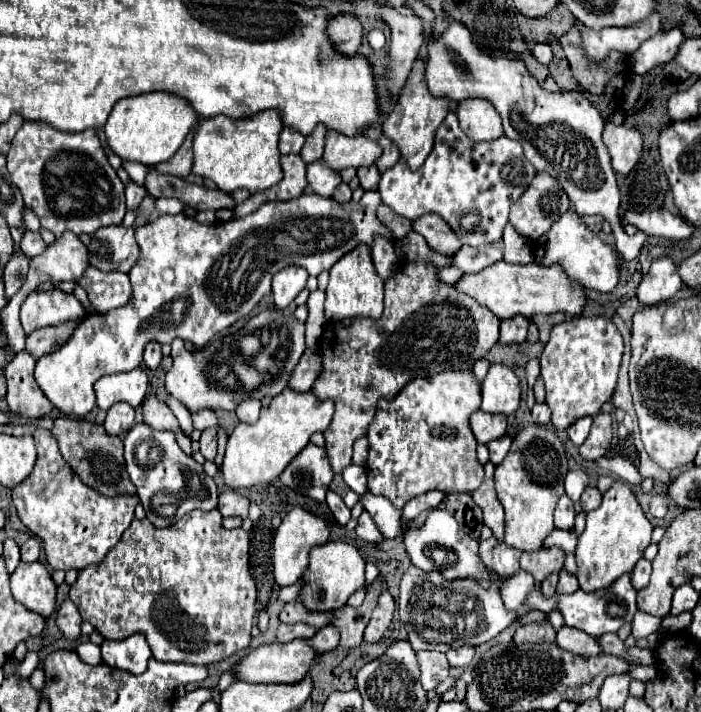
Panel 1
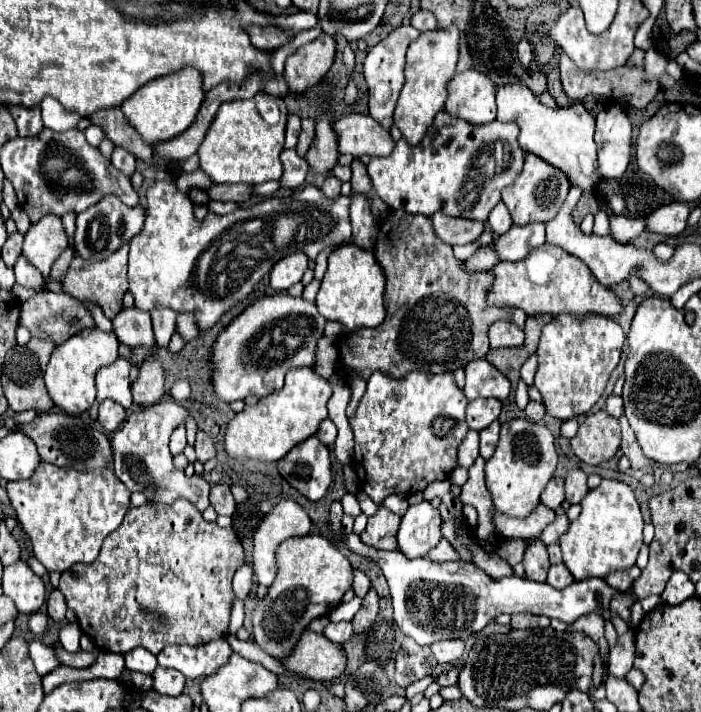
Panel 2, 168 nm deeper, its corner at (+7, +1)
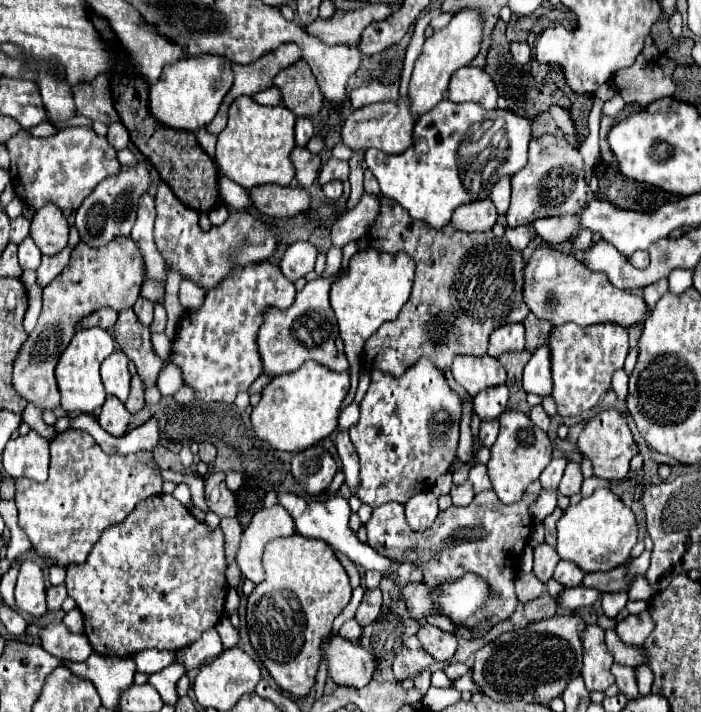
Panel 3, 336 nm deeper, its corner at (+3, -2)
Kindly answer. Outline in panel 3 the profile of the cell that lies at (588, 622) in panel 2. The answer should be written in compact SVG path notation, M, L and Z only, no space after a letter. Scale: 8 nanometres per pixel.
M608 631L608 633L606 633L606 647L608 647L608 651L612 653L614 663L628 665L628 667L636 667L636 665L642 663L642 661L640 661L642 647L628 647L628 645L624 645L624 643L618 639L616 631Z

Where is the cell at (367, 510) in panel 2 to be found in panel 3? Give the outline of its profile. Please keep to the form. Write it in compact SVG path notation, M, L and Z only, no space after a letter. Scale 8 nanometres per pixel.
M340 431L335 439L335 446L342 462L345 483L351 493L356 494L359 486L359 457L347 431Z

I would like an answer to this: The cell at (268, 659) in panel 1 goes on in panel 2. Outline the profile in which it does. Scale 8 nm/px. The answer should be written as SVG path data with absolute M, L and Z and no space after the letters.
M306 630L294 652L282 660L282 664L308 680L332 682L346 670L346 652L342 646L332 644L324 634Z

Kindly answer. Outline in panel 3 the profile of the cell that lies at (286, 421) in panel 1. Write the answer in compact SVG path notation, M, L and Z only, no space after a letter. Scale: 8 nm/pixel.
M306 361L290 375L278 375L264 387L250 421L252 431L276 451L302 451L326 439L338 425L338 407L350 389L350 375L334 373L314 361Z

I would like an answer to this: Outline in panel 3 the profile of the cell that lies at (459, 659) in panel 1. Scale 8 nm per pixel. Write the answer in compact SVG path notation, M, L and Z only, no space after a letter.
M432 625L420 627L418 639L420 639L422 647L436 661L450 661L456 653L456 647L458 647L458 639L452 633L446 633L446 631L442 631L438 627L432 627Z

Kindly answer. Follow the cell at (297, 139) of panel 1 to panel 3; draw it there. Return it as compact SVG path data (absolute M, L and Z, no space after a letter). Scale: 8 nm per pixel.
M298 117L296 119L296 145L306 147L310 137L314 135L314 125L310 117Z

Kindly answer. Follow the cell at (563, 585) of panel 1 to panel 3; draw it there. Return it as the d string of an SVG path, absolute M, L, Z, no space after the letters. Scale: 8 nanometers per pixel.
M560 561L556 565L554 579L560 585L564 585L564 587L578 587L578 585L582 585L582 577L584 577L584 573L570 561Z

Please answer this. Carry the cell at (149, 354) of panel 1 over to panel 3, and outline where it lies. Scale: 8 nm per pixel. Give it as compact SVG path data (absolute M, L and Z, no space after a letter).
M138 297L138 301L134 303L134 313L136 313L138 321L140 321L144 327L150 327L150 323L152 323L152 313L154 313L154 303L148 301L148 299Z

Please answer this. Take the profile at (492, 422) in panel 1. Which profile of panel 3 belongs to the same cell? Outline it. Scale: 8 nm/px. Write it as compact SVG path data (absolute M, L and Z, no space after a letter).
M506 385L502 387L490 387L490 391L482 391L480 395L474 397L474 413L482 421L492 421L498 419L508 405L508 389Z

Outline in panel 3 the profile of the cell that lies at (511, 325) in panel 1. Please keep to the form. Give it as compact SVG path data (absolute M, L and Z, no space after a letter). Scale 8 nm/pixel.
M522 323L502 325L492 331L488 355L500 357L502 353L522 351L522 349L524 349L524 325Z

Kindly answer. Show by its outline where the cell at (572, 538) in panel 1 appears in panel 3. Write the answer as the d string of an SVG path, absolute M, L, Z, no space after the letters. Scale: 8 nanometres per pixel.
M536 481L534 487L526 493L526 499L516 505L502 505L502 501L494 495L494 491L486 491L486 495L476 495L474 501L468 507L450 507L446 511L440 511L434 527L424 533L410 531L406 519L404 519L404 505L400 503L386 503L378 509L374 509L370 521L366 523L368 531L368 543L382 555L398 561L414 561L422 563L422 569L426 571L424 583L446 583L450 579L458 579L458 575L464 575L466 571L474 571L482 575L486 581L492 583L494 591L502 595L502 603L494 603L490 611L482 611L474 623L466 623L466 627L480 627L482 631L476 637L486 635L486 631L496 625L498 621L508 619L516 605L516 593L512 583L512 559L520 557L522 549L526 547L526 539L532 531L532 515L530 507L538 499L542 485Z

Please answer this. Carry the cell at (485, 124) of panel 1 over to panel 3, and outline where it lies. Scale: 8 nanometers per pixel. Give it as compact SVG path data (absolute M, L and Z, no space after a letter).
M462 67L454 73L448 85L448 99L454 103L478 103L480 107L492 111L496 109L498 91L490 75L480 67Z

